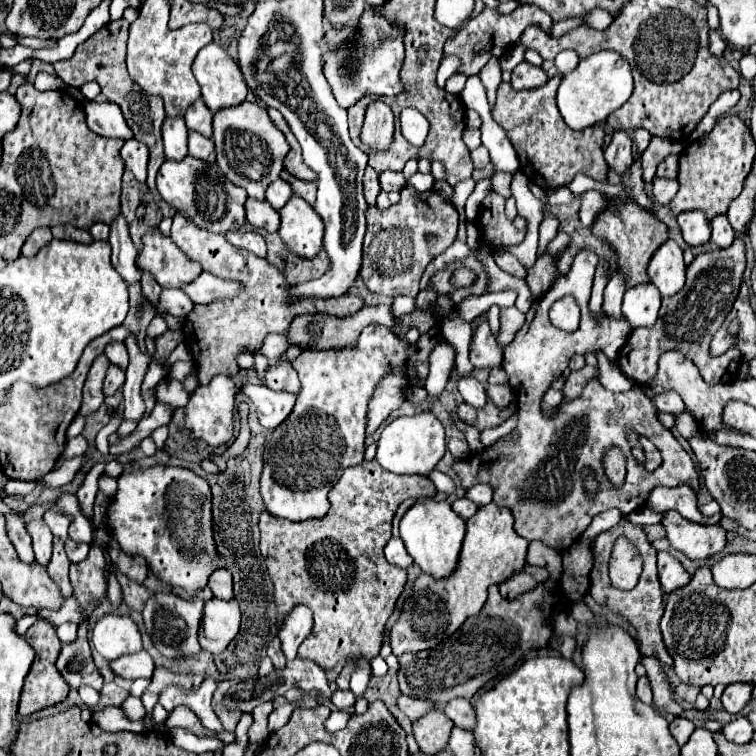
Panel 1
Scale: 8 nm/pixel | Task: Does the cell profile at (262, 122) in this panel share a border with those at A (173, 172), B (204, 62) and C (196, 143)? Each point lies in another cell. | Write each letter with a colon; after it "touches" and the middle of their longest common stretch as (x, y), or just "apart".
A: touches (231, 180)
B: touches (230, 106)
C: touches (214, 149)

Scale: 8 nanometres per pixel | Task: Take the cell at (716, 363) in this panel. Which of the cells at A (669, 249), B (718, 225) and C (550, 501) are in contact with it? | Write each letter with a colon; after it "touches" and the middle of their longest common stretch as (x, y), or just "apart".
A: touches (681, 287)
B: touches (730, 244)
C: touches (624, 344)

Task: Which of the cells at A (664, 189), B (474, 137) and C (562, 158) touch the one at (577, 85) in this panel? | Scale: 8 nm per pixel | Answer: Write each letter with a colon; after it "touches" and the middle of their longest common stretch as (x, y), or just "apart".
A: apart
B: apart
C: touches (563, 118)

